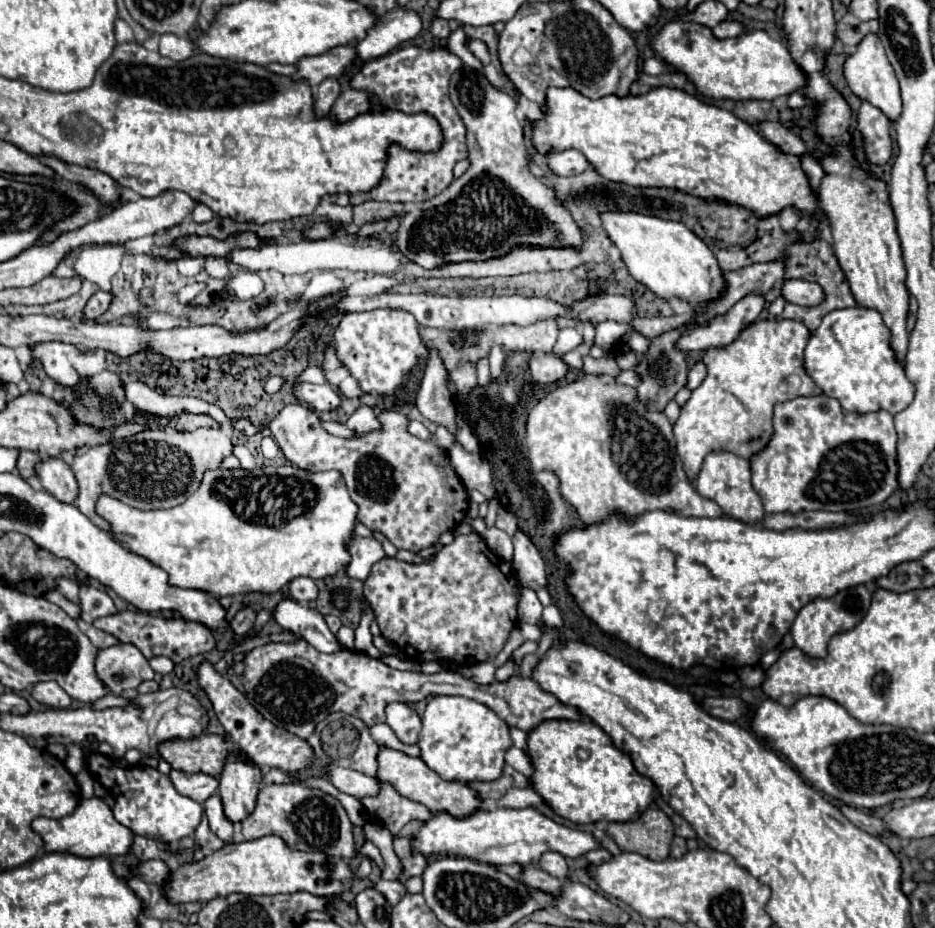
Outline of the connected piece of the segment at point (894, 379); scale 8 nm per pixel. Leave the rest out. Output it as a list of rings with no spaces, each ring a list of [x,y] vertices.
[[[862,306],[834,310],[822,318],[822,324],[812,332],[812,336],[808,340],[808,346],[804,350],[806,372],[822,388],[822,392],[826,396],[836,398],[842,404],[842,408],[848,412],[866,414],[866,412],[888,410],[890,414],[898,414],[912,402],[914,384],[906,378],[904,366],[902,366],[902,362],[898,362],[898,358],[890,346],[890,340],[892,340],[892,334],[876,310],[862,308]]]

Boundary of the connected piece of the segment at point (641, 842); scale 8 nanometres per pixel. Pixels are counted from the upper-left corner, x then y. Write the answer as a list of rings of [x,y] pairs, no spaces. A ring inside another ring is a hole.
[[[648,808],[636,822],[610,822],[606,832],[624,852],[638,852],[652,860],[670,856],[674,826],[658,808]]]

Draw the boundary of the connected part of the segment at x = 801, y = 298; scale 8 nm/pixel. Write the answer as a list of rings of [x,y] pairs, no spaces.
[[[784,280],[782,284],[782,298],[792,304],[800,306],[816,306],[822,302],[824,294],[820,286],[814,286],[814,282],[806,280]]]

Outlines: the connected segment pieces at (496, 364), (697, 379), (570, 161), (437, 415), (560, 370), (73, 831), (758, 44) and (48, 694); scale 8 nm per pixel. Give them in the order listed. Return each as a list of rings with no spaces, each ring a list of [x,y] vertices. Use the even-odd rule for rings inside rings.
[[[495,346],[492,348],[489,355],[489,364],[490,364],[490,381],[496,380],[503,371],[503,365],[505,362],[506,353],[500,346]]]
[[[696,362],[696,364],[690,368],[690,372],[688,372],[688,388],[690,388],[690,390],[698,388],[704,378],[706,378],[706,366],[704,366],[702,362]]]
[[[562,150],[548,156],[548,168],[556,176],[574,176],[590,168],[590,164],[582,158],[582,154],[578,154],[578,150]]]
[[[434,350],[424,370],[420,392],[416,396],[416,406],[422,412],[422,416],[426,416],[428,420],[446,426],[450,432],[456,432],[454,406],[448,392],[448,372],[444,370],[438,352]]]
[[[542,354],[542,356],[534,356],[530,360],[530,374],[540,384],[554,384],[554,382],[562,380],[566,376],[566,372],[568,372],[568,366],[564,364],[564,360],[560,356]]]
[[[98,798],[82,800],[74,814],[58,818],[58,820],[36,818],[32,822],[32,828],[42,836],[46,852],[68,852],[68,854],[84,856],[84,858],[126,856],[130,852],[132,840],[134,840],[134,832],[130,828],[122,826],[112,816],[112,810]]]
[[[668,22],[650,38],[650,48],[708,98],[774,100],[804,86],[804,74],[792,60],[786,44],[770,38],[766,32],[746,32],[734,40],[720,40],[708,26]]]
[[[48,680],[48,682],[38,682],[34,688],[32,688],[32,698],[36,702],[42,702],[46,706],[52,706],[52,708],[68,708],[70,706],[70,696],[54,682],[54,680]]]

